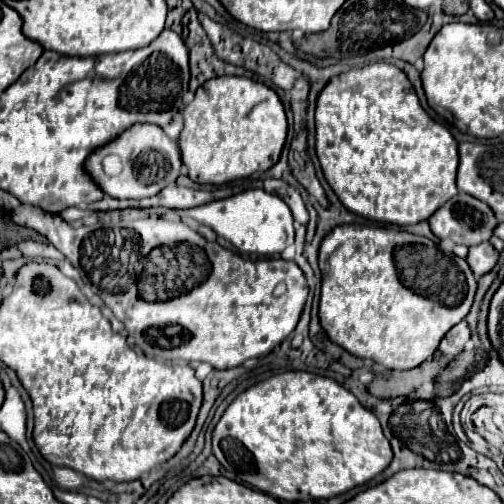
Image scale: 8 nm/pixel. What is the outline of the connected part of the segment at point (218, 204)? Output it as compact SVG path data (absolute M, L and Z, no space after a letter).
M244 190L230 198L222 198L192 210L182 210L188 216L194 214L196 220L208 228L212 228L218 236L226 238L234 244L240 252L254 252L254 254L278 254L286 246L294 242L292 238L292 214L284 202L264 190Z

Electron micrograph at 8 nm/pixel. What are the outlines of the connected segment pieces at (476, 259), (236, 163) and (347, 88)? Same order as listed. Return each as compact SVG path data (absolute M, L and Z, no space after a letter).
M490 242L468 248L466 262L468 262L468 266L472 266L472 272L476 276L482 276L482 274L490 272L494 268L496 260L498 260L498 252L494 250L494 246Z
M220 76L204 82L204 86L196 90L194 100L184 108L182 116L184 116L184 128L178 140L180 158L182 164L188 168L188 178L198 184L226 184L238 178L246 178L254 172L264 172L278 162L286 142L288 120L282 102L278 100L274 90L250 78Z
M386 62L350 68L328 80L316 102L316 156L338 200L354 214L388 224L416 224L428 220L436 208L458 194L458 142L448 128L432 120L418 102L406 74Z

